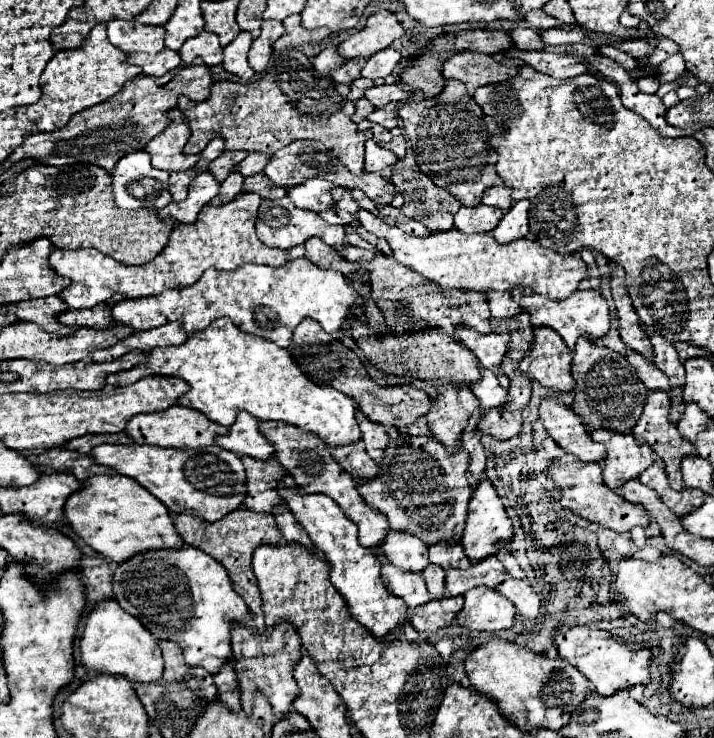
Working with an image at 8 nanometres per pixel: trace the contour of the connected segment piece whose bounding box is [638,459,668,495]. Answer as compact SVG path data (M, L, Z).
M660 459L654 461L638 479L644 485L652 487L654 491L658 491L658 495L664 495L664 491L668 489L668 479L666 479L666 471L664 471L664 463Z

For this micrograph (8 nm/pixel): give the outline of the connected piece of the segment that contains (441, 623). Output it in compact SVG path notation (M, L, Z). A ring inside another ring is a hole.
M442 597L442 599L428 601L428 603L412 609L410 623L416 631L434 633L434 631L454 623L454 617L456 617L458 609L462 609L462 603L464 603L462 597Z

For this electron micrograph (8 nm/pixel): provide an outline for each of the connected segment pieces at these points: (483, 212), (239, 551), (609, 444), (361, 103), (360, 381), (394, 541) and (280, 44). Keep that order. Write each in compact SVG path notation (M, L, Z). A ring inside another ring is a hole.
M484 203L476 207L460 207L454 215L454 227L464 233L478 233L478 231L492 231L496 221L500 221L502 211L496 207L488 207Z
M238 507L238 509L230 511L226 517L222 517L220 521L214 521L214 523L208 523L208 521L196 517L196 515L186 515L186 513L176 513L176 515L172 513L172 521L174 521L174 527L176 527L176 531L180 533L180 537L184 539L186 545L202 549L204 553L208 553L210 557L214 557L216 561L220 561L226 567L226 571L230 575L230 581L232 581L232 587L244 599L250 613L260 615L262 613L262 599L260 599L256 577L252 573L250 559L252 559L252 553L254 553L256 545L278 543L280 541L282 533L276 525L274 515L256 513L256 511Z
M594 429L590 437L604 443L608 451L602 475L610 489L620 487L624 481L636 479L656 459L650 445L640 443L632 433L626 435L610 429Z
M362 97L362 99L356 101L356 113L352 115L352 121L354 121L354 123L360 123L360 121L366 119L372 111L374 111L374 105L372 105L368 99Z
M304 319L292 335L290 353L296 357L296 365L300 371L316 385L330 385L352 399L356 399L360 411L368 415L370 421L384 423L384 425L410 425L416 421L416 417L428 413L428 395L422 389L416 389L412 383L406 385L386 385L380 387L366 371L364 363L354 355L352 349L344 347L338 339L334 339L330 333L324 333L318 321Z
M388 531L378 549L390 563L394 563L400 569L422 571L430 563L426 545L412 533Z
M290 15L286 17L284 21L284 35L274 43L276 49L286 49L286 47L298 47L298 45L304 45L304 43L312 43L312 41L322 41L326 35L330 35L330 29L314 29L314 31L308 31L300 25L300 15Z

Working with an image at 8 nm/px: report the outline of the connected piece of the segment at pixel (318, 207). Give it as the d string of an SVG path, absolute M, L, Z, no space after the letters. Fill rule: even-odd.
M316 177L316 179L308 179L304 185L296 185L296 189L288 189L288 197L300 209L310 209L318 213L334 205L330 197L332 187L334 187L332 183Z

